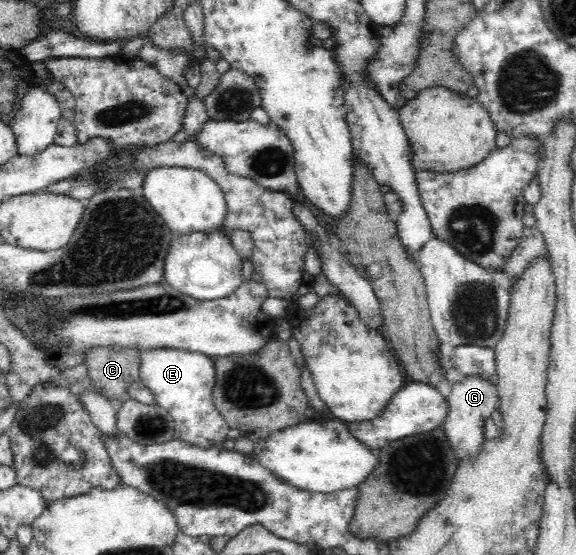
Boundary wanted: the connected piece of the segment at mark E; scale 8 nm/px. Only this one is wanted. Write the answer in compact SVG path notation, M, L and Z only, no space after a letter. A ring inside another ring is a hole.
M146 349L140 355L139 379L152 392L156 405L172 416L175 438L196 448L220 446L231 429L213 398L217 383L216 363L203 353L182 349Z

